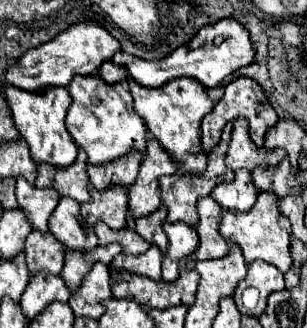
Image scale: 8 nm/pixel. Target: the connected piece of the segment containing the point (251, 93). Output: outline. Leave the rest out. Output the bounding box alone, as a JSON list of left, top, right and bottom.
[203,77,279,151]

